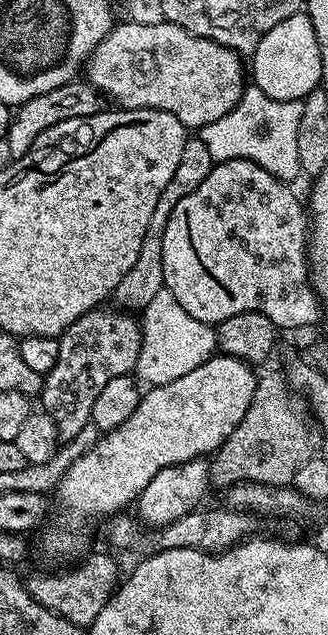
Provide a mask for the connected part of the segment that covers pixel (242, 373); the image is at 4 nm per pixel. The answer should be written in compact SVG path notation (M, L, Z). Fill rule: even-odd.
M218 353L197 368L192 369L187 375L171 380L170 383L165 383L162 386L154 386L146 389L144 393L140 395L138 407L135 408L131 416L127 417L127 420L125 420L123 424L119 424L119 426L113 430L104 431L104 433L100 435L101 439L99 439L90 450L83 451L82 454L66 468L65 475L62 476L61 483L57 486L57 502L55 498L56 509L58 506L58 508L62 510L62 514L58 516L57 522L50 521L48 525L40 531L40 534L42 533L41 546L45 549L46 556L49 558L73 558L69 560L80 559L82 555L90 549L90 547L88 548L89 538L85 535L85 529L88 528L89 522L95 521L100 514L105 514L104 516L116 516L122 513L126 508L132 507L134 503L136 503L137 497L143 492L143 488L147 488L147 484L151 484L151 479L159 472L163 472L163 468L171 468L175 464L183 464L184 462L190 462L196 458L208 459L210 456L216 454L217 450L227 440L227 436L231 436L231 432L235 432L235 427L239 425L239 420L243 420L243 416L247 413L247 408L251 408L251 396L255 396L255 384L259 377L258 371L255 372L253 370L256 369L248 362L244 362L238 358L232 358L229 354Z

